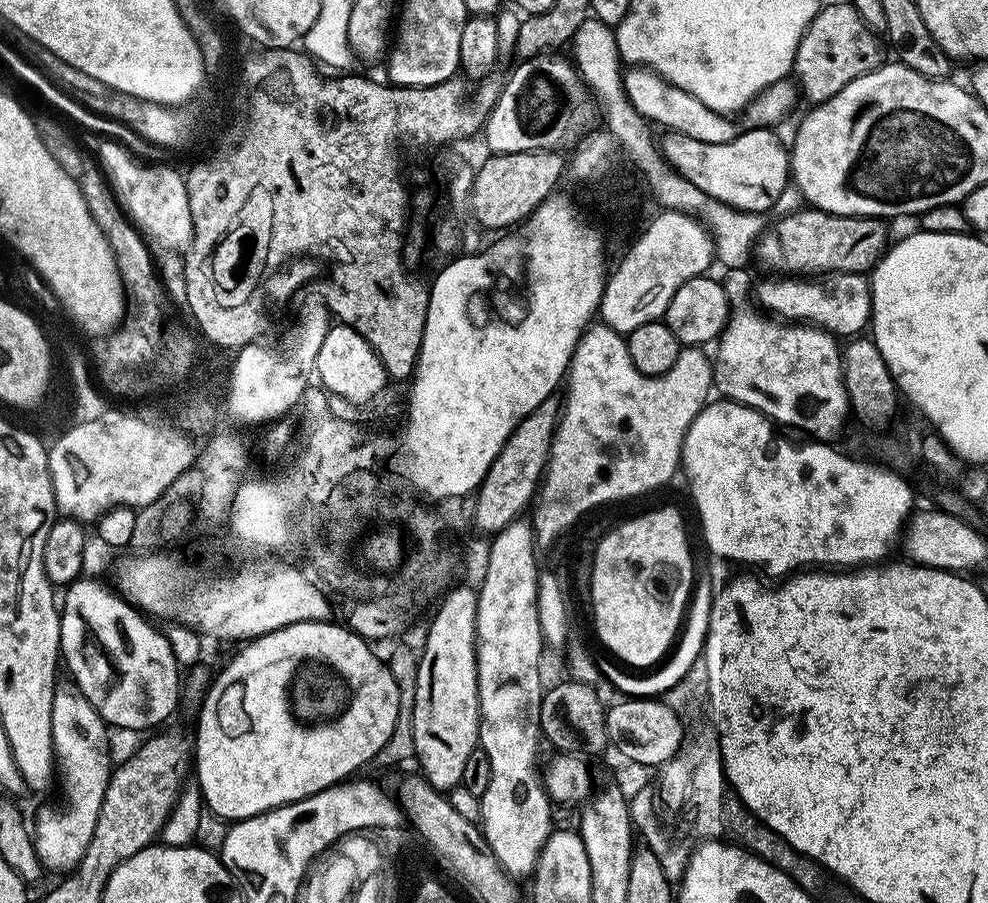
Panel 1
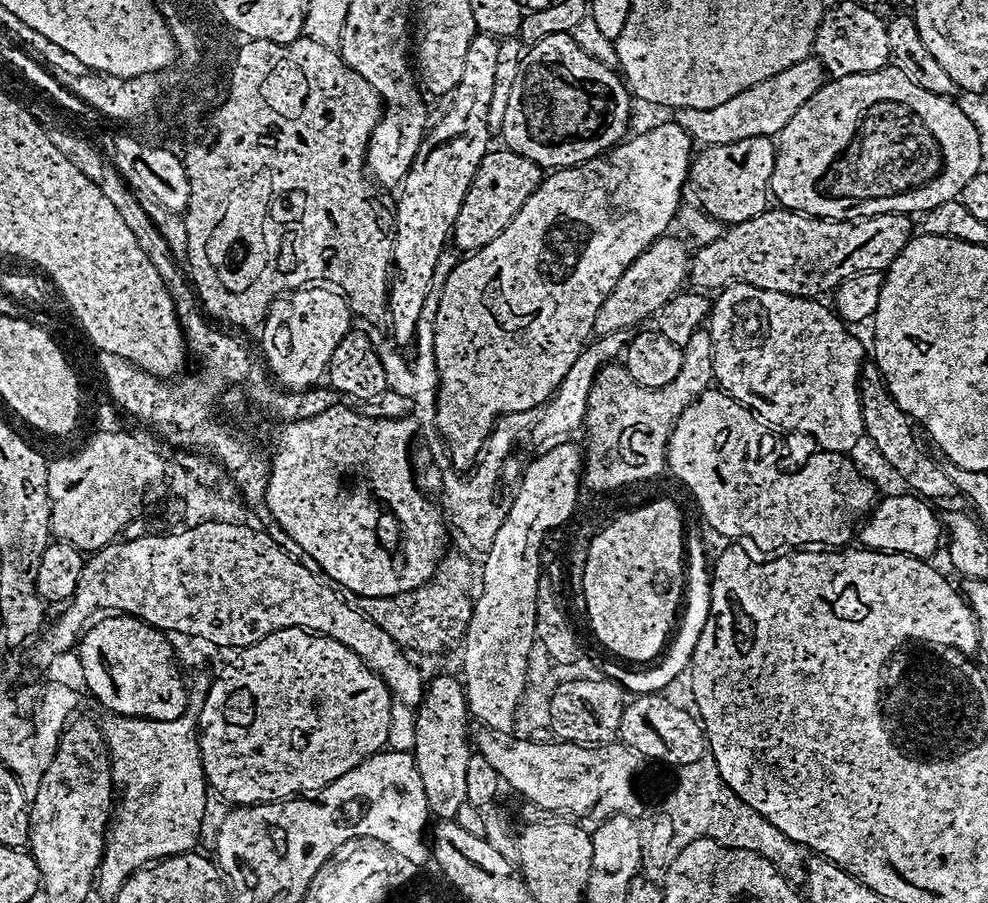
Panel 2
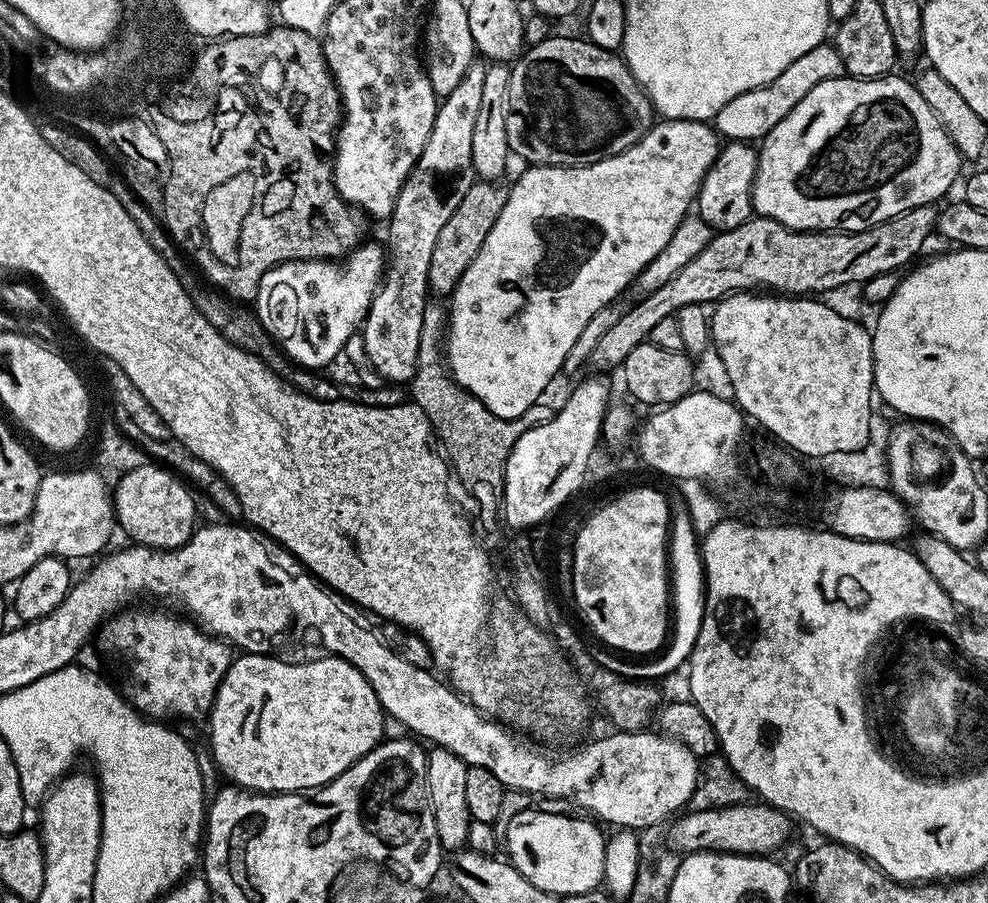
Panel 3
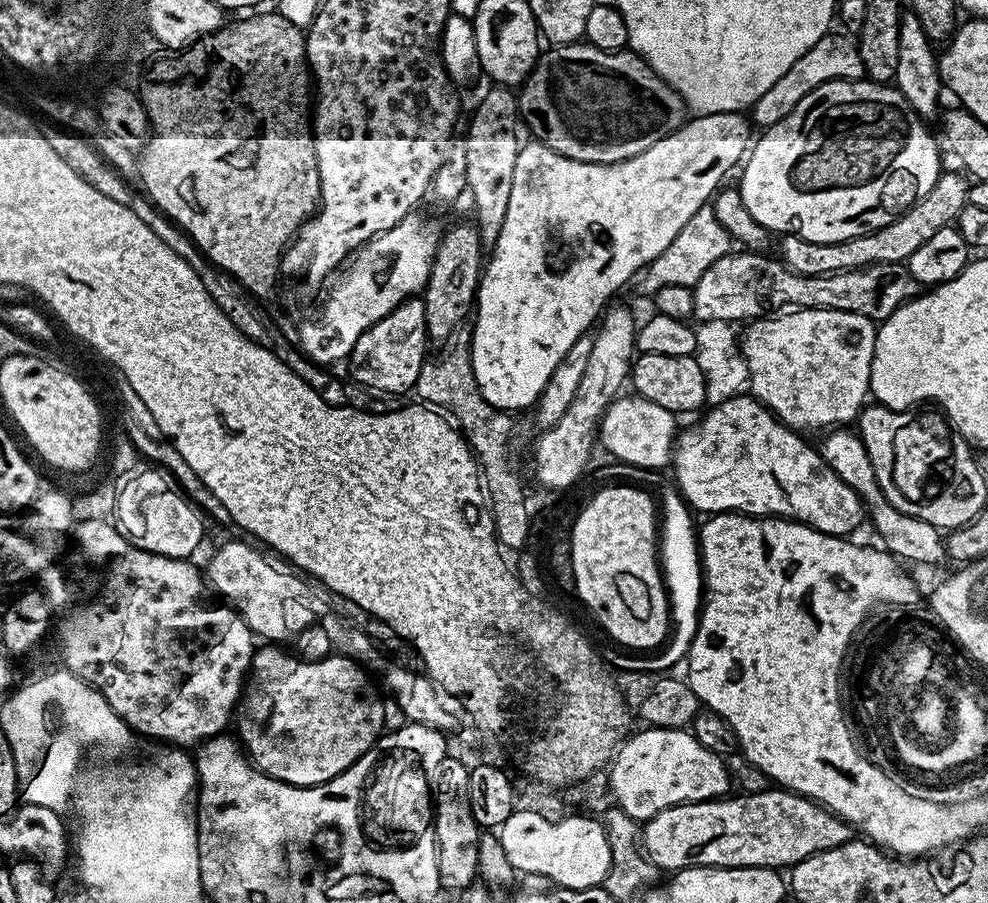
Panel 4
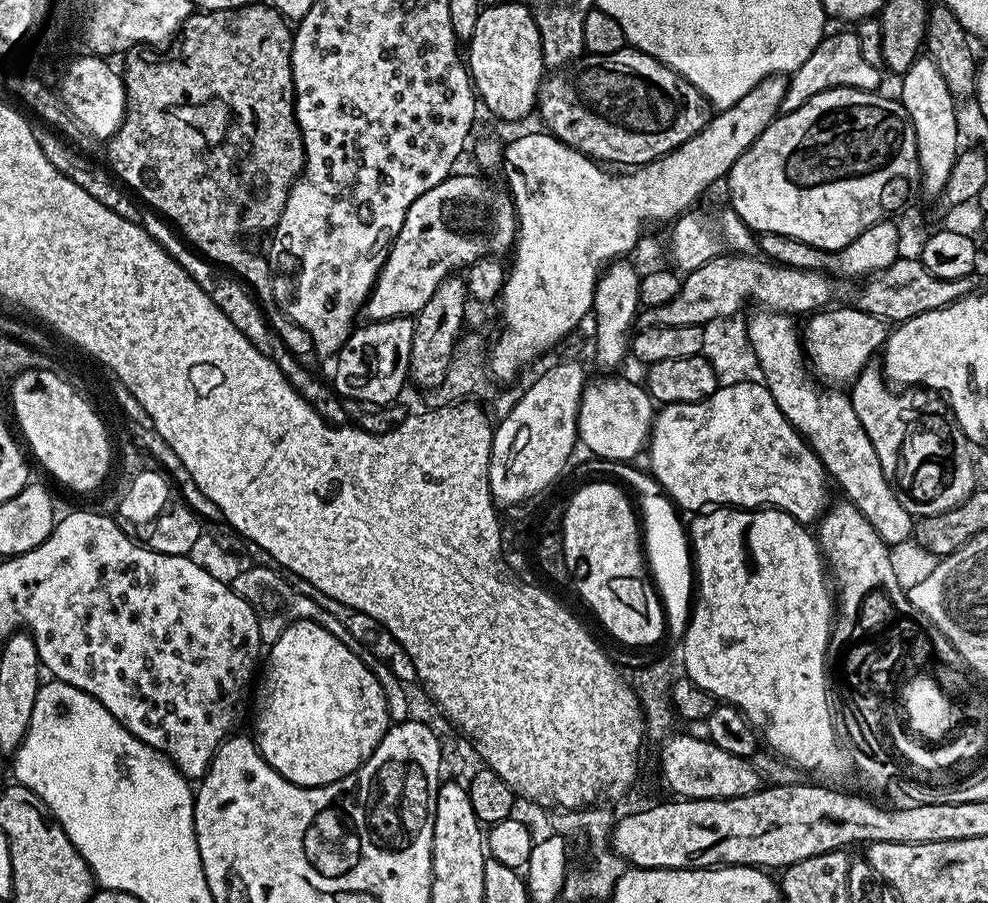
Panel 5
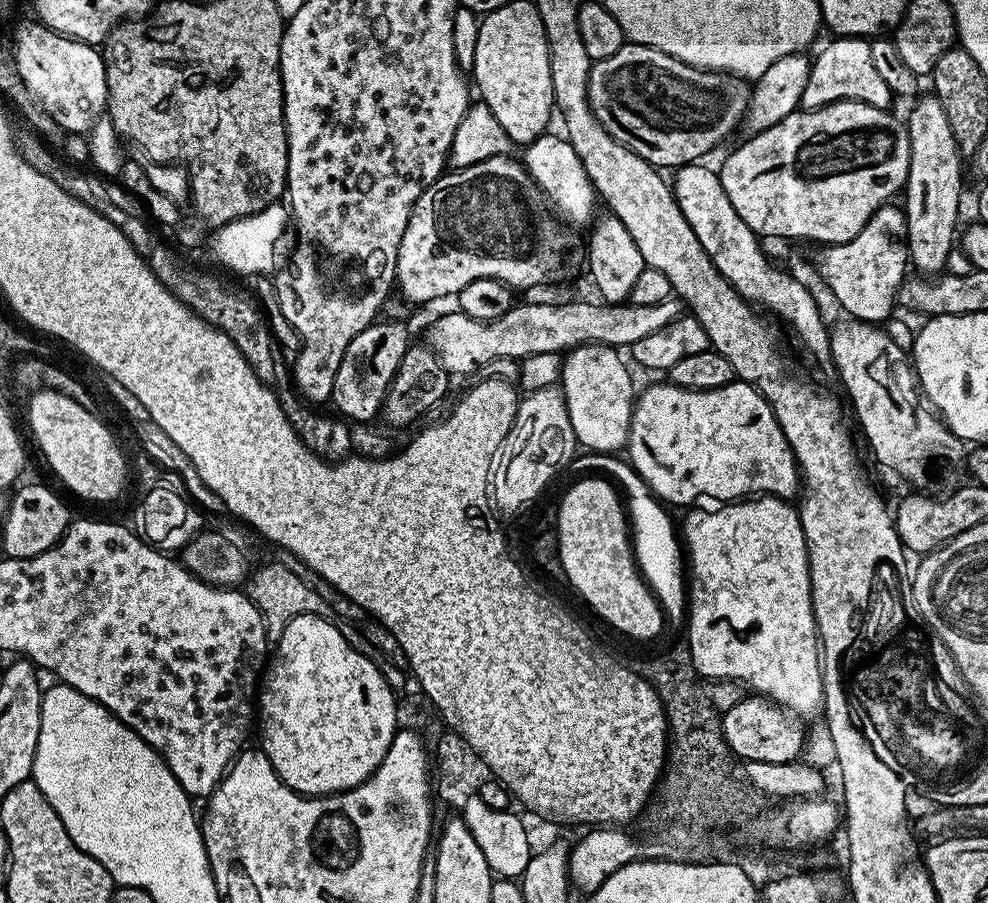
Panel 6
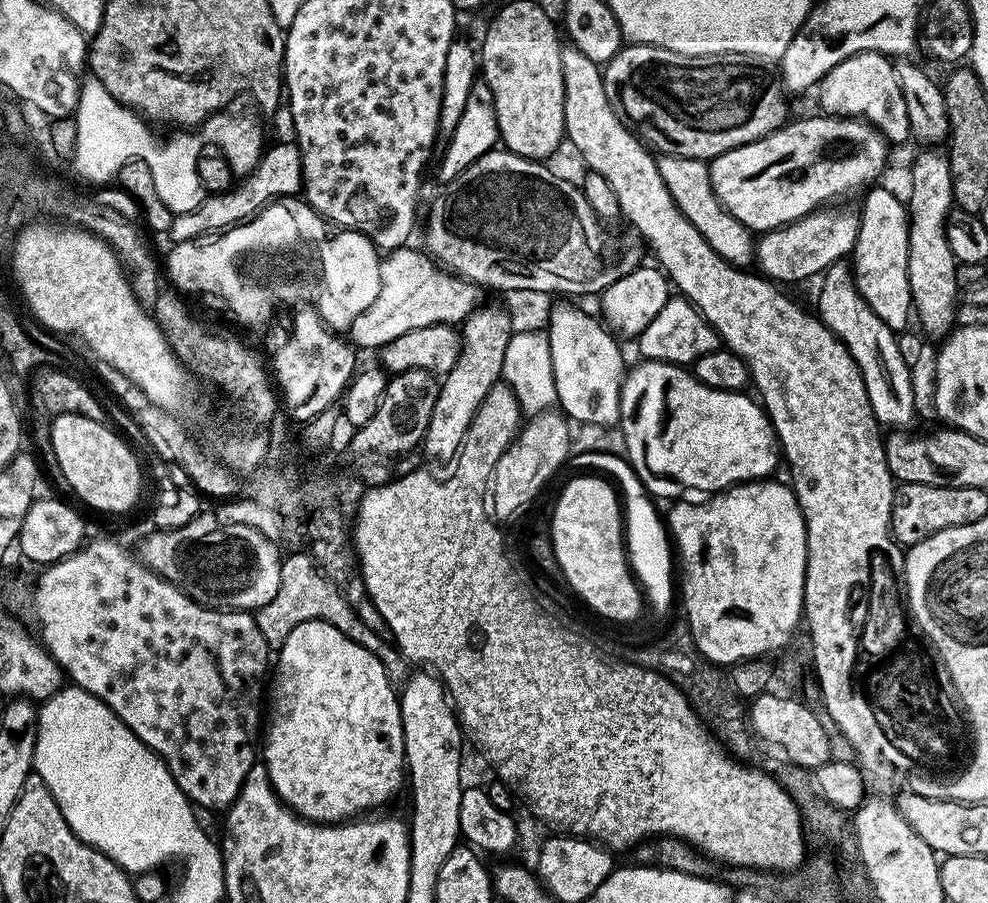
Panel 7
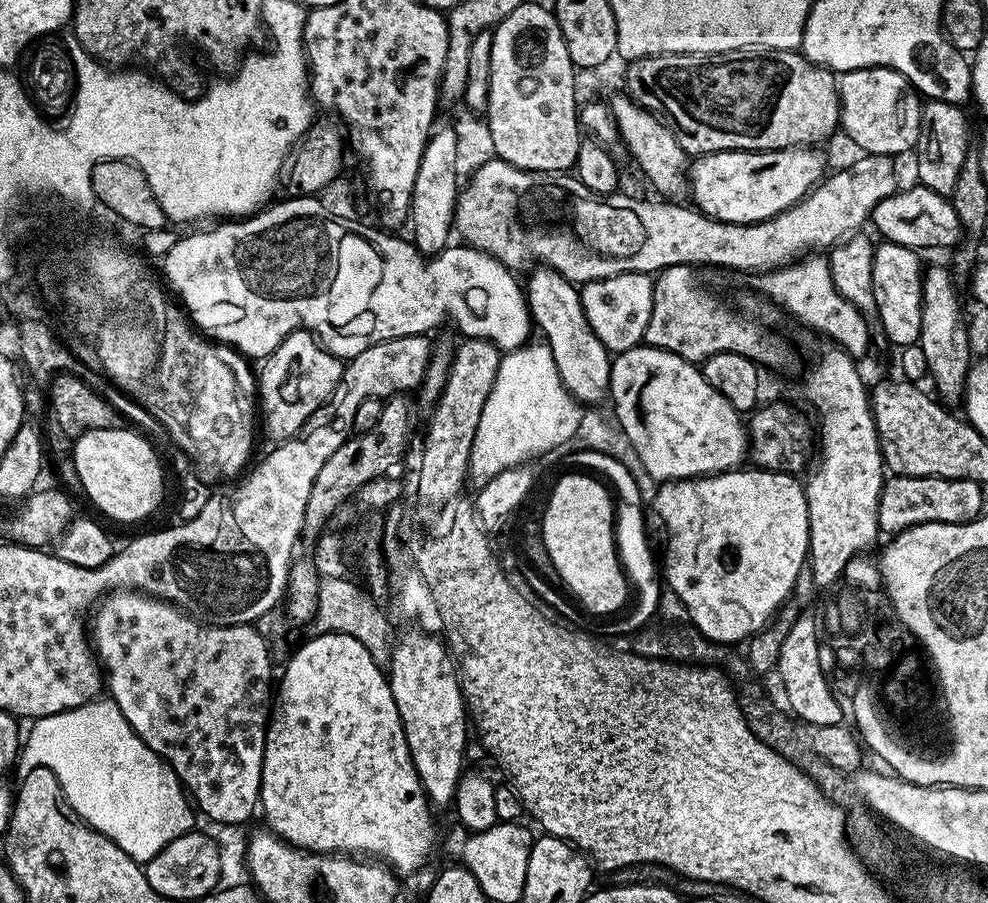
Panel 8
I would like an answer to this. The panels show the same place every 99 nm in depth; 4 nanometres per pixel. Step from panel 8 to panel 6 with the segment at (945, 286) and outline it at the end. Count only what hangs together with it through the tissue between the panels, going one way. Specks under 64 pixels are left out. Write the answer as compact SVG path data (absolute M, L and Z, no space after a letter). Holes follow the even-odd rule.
M921 95L915 101L917 104L913 106L908 120L906 116L910 170L902 189L902 211L908 227L906 239L911 267L920 274L940 274L945 271L947 256L954 249L958 236L956 219L960 216L960 191L964 188L964 176L960 173L962 157L954 130L950 130L950 122L946 122L946 110L942 110L942 102L938 102L936 95L927 95Z

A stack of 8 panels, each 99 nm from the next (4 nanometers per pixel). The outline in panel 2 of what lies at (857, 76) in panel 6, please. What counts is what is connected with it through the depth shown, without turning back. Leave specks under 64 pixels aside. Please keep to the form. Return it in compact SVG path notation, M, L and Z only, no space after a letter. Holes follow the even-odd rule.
M809 54L806 59L794 62L794 66L786 66L786 70L778 70L778 74L734 94L734 98L718 102L718 106L710 106L706 110L679 108L675 111L674 120L700 146L742 142L742 138L759 136L775 138L780 135L782 126L786 126L786 122L798 114L800 107L810 102L814 94L818 94L825 82L826 73L822 62Z

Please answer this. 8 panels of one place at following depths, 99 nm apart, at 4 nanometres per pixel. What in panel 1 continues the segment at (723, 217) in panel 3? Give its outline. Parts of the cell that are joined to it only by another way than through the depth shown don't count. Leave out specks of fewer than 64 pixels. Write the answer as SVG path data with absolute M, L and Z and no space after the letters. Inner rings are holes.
M748 128L747 130L741 131L735 138L730 142L698 142L698 138L690 138L689 135L684 135L682 133L665 131L660 138L661 152L664 155L665 160L676 169L676 172L680 176L686 177L690 182L694 182L694 186L698 186L698 190L702 190L702 194L710 194L710 198L718 198L718 202L722 202L726 206L731 208L736 208L740 212L755 212L757 214L767 213L767 208L772 208L781 203L782 197L789 187L790 184L790 152L780 141L779 131L773 130L771 128Z

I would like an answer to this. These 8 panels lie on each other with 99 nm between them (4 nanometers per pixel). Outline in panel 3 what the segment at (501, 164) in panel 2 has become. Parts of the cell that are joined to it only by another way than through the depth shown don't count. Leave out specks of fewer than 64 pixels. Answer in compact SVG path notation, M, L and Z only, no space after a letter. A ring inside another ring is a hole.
M477 179L470 186L470 190L466 190L466 198L458 202L458 210L450 214L450 222L446 222L446 226L442 226L438 233L438 242L434 242L434 255L430 258L428 275L428 287L437 297L451 297L462 274L466 274L466 266L470 266L478 250L482 250L486 234L494 230L494 222L498 222L498 214L502 214L502 208L506 206L508 198L507 191L499 186L499 183L490 180Z

